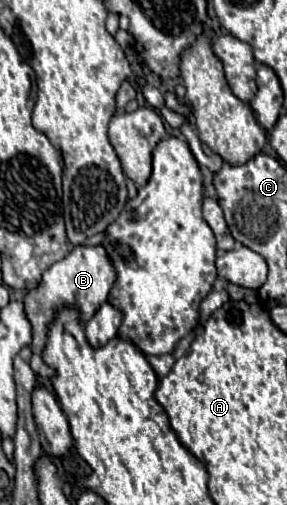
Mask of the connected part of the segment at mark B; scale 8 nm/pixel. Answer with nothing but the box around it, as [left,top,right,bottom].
[24,245,116,355]

